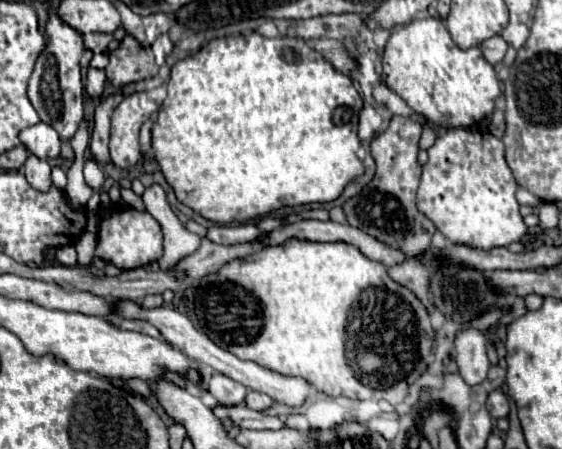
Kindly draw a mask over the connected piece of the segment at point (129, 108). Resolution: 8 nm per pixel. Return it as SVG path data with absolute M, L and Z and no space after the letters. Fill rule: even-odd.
M133 93L125 97L111 119L111 141L109 153L111 161L121 167L129 169L137 165L141 159L139 153L139 131L141 125L157 113L157 103L147 97L147 93Z

